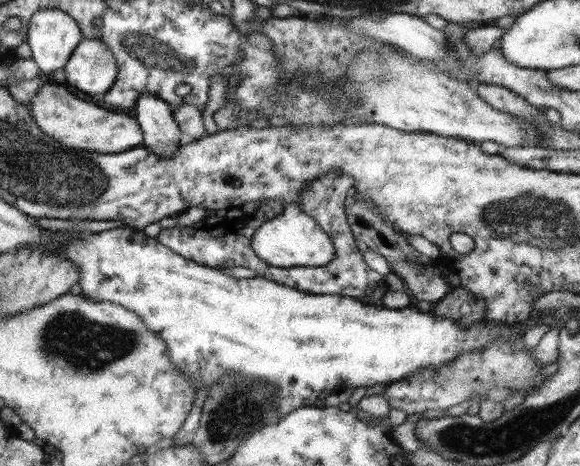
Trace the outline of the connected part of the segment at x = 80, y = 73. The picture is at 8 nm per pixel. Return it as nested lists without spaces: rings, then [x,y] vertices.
[[[82,39],[64,65],[66,85],[78,93],[106,93],[116,83],[118,65],[110,47],[96,39]]]

